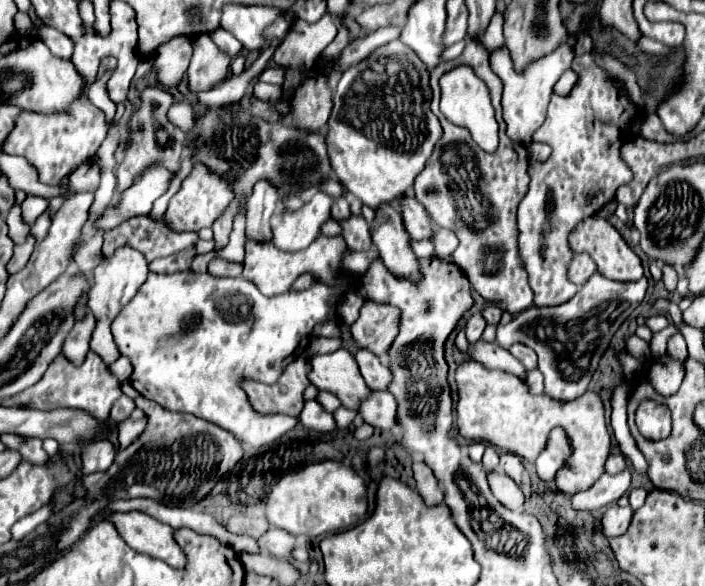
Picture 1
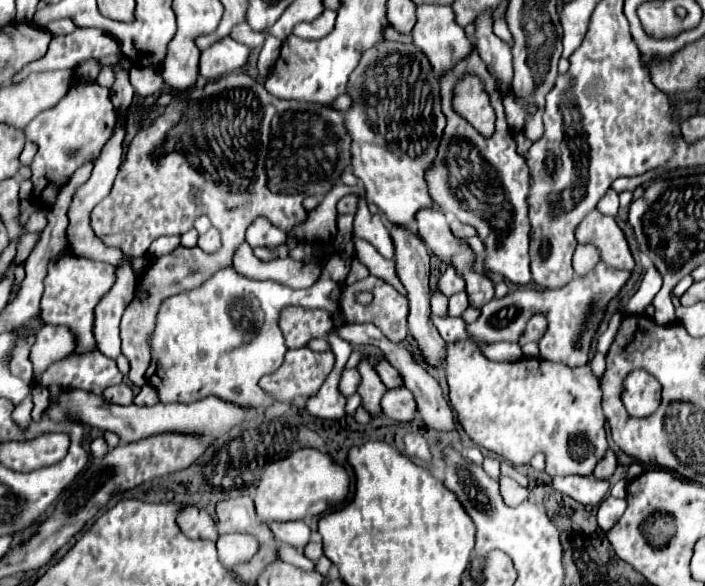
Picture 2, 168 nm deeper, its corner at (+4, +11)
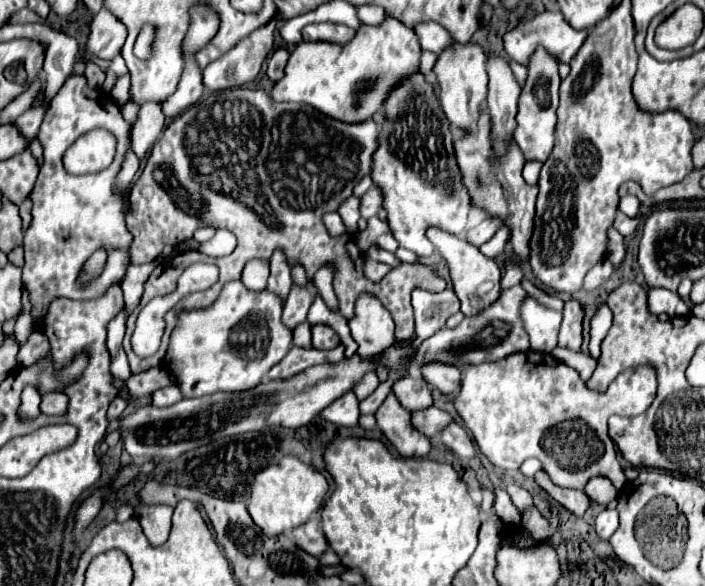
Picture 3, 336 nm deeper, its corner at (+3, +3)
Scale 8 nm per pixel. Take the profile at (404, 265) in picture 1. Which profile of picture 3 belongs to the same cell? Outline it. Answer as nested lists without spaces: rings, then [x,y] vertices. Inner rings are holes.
[[[424,365],[422,375],[432,387],[436,387],[444,395],[454,393],[460,387],[460,379],[462,379],[460,369],[450,365]]]

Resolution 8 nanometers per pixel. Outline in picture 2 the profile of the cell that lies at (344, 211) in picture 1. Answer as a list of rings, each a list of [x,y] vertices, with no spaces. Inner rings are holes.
[[[345,195],[337,203],[337,211],[339,213],[355,213],[355,209],[357,209],[357,197],[355,195]]]

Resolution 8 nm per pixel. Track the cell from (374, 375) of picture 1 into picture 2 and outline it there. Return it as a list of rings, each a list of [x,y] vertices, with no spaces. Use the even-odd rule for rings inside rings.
[[[387,359],[377,361],[377,363],[375,363],[375,369],[377,369],[377,375],[381,377],[381,381],[383,381],[389,389],[391,389],[391,387],[399,387],[399,385],[403,385],[403,381],[401,381],[397,369],[391,367],[391,363],[389,363]]]

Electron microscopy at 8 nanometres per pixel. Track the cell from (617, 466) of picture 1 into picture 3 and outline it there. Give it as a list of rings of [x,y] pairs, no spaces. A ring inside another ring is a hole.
[[[594,477],[594,479],[590,479],[586,483],[584,493],[592,501],[596,501],[600,505],[608,505],[610,501],[614,501],[618,497],[618,491],[614,489],[614,485],[612,485],[612,481],[608,477]]]

